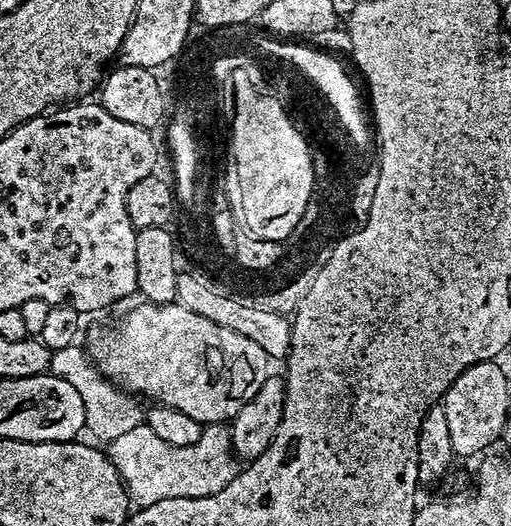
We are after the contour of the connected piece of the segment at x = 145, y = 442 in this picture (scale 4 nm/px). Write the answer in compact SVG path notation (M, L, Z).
M225 423L208 424L195 445L167 445L167 441L155 437L148 425L142 425L111 444L111 458L119 477L125 482L130 500L138 508L171 497L211 497L211 493L227 489L239 470L233 436Z

